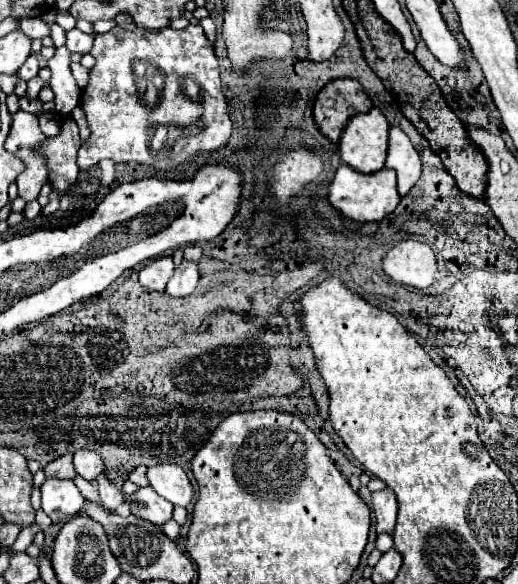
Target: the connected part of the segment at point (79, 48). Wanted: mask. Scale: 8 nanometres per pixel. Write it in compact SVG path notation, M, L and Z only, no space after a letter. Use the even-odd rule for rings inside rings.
M71 29L67 31L67 49L73 51L73 53L89 53L91 47L93 47L93 35L87 35L87 33L81 33L79 29Z

